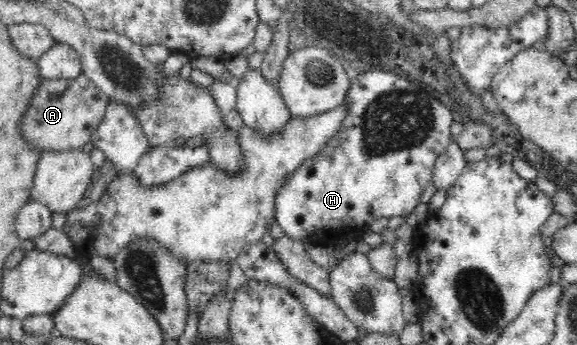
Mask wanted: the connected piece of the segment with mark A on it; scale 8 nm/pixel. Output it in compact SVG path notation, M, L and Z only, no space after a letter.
M85 74L75 79L43 78L37 86L37 93L21 119L21 134L29 147L46 151L71 151L82 149L91 142L92 136L104 119L110 96L99 88Z

